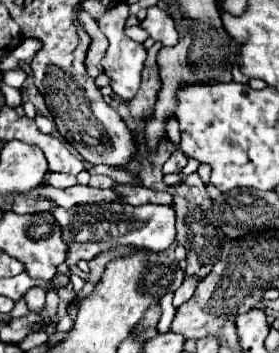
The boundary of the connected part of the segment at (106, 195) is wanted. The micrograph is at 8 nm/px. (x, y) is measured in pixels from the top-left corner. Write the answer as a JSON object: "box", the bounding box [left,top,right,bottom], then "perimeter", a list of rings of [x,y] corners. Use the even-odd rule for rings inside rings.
{"box":[31,186,121,208],"perimeter":[[[71,186],[67,190],[57,190],[57,188],[39,188],[31,190],[31,196],[43,194],[51,198],[55,204],[63,208],[71,208],[75,204],[97,204],[97,202],[119,202],[121,196],[113,188],[93,188],[93,186]]]}

